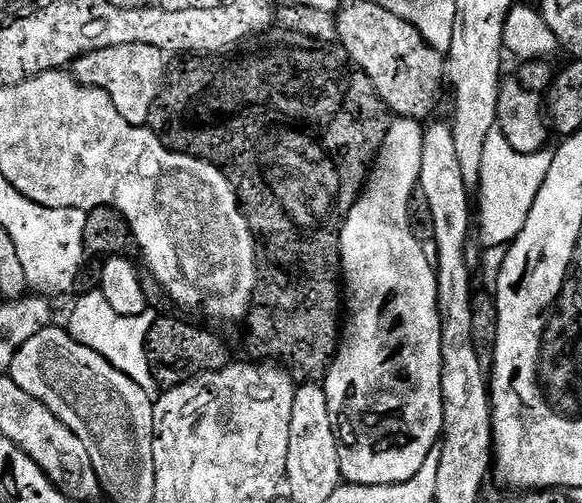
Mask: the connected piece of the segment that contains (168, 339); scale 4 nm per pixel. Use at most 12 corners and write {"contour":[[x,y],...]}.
{"contour":[[157,316],[146,351],[164,389],[230,364],[222,338]]}

